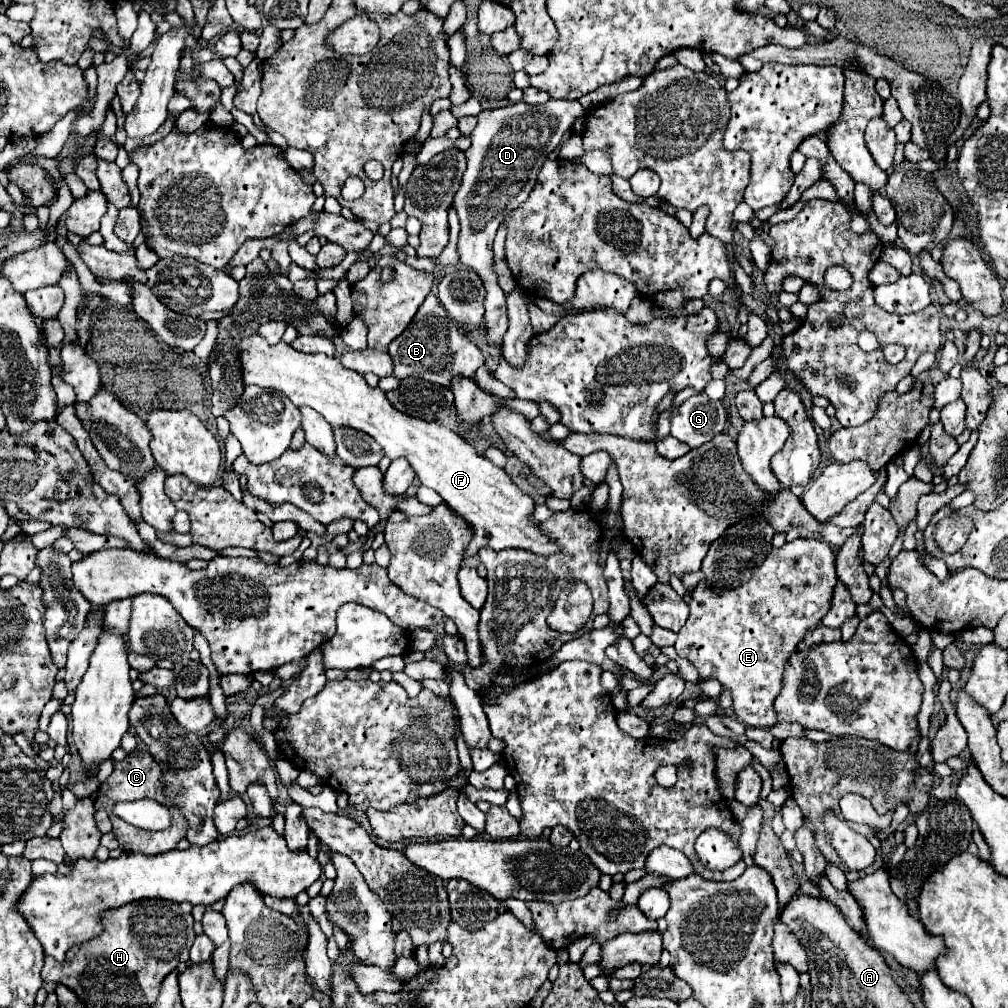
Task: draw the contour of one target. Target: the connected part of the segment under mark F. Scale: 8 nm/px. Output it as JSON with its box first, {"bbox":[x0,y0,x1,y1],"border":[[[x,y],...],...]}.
{"bbox":[238,336,560,558],"border":[[[262,336],[244,338],[238,344],[238,352],[244,382],[260,382],[262,388],[276,388],[284,392],[296,406],[314,408],[332,428],[348,426],[370,434],[392,460],[400,456],[408,458],[420,482],[436,490],[452,510],[462,514],[472,524],[474,538],[466,550],[466,558],[476,554],[480,548],[524,548],[536,552],[538,556],[560,552],[560,544],[556,544],[556,540],[540,528],[540,522],[532,518],[532,496],[524,494],[504,468],[484,460],[468,438],[438,422],[412,418],[392,408],[380,388],[368,386],[362,374],[344,368],[338,358],[304,354],[288,346],[284,340],[276,346],[268,346]]]}

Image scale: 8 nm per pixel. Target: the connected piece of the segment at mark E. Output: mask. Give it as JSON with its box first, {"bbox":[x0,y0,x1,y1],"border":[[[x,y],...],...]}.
{"bbox":[674,538,836,728],"border":[[[798,538],[794,542],[786,542],[782,548],[774,548],[762,566],[754,570],[754,576],[738,590],[726,592],[722,596],[704,596],[698,594],[696,588],[688,604],[690,616],[680,628],[674,648],[682,658],[694,664],[702,680],[714,678],[732,692],[734,712],[742,724],[772,728],[778,722],[772,704],[784,684],[784,668],[792,652],[796,652],[798,642],[804,640],[808,630],[816,628],[816,624],[822,622],[824,614],[832,606],[832,592],[836,588],[836,582],[836,554],[828,544],[814,538]]]}

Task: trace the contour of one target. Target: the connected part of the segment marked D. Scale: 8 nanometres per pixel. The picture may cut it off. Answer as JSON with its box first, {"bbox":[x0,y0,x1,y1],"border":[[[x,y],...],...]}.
{"bbox":[454,100,584,348],"border":[[[548,100],[544,104],[536,104],[526,108],[526,102],[518,102],[506,108],[496,108],[496,110],[482,110],[478,114],[478,126],[472,132],[472,146],[466,150],[466,160],[468,160],[468,168],[462,176],[462,184],[460,190],[454,196],[454,206],[458,210],[460,216],[460,236],[458,236],[458,256],[460,256],[460,264],[466,268],[472,268],[482,280],[484,280],[484,288],[486,288],[486,300],[484,300],[484,308],[486,308],[486,342],[490,346],[502,348],[502,340],[504,340],[504,332],[508,330],[508,316],[506,316],[506,296],[498,284],[498,274],[494,272],[494,252],[492,252],[492,242],[496,236],[496,230],[500,226],[500,222],[508,216],[508,212],[512,212],[514,208],[518,208],[522,202],[526,202],[528,194],[532,192],[532,186],[536,182],[536,174],[542,168],[542,164],[548,158],[548,152],[552,152],[562,136],[572,128],[574,120],[584,114],[584,106],[578,100]]]}

